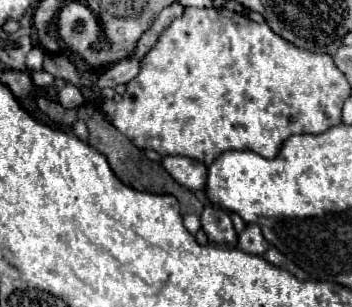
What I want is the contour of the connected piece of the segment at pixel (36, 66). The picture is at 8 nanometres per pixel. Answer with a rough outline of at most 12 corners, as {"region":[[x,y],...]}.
{"region":[[34,46],[26,59],[26,72],[43,69],[44,52]]}

